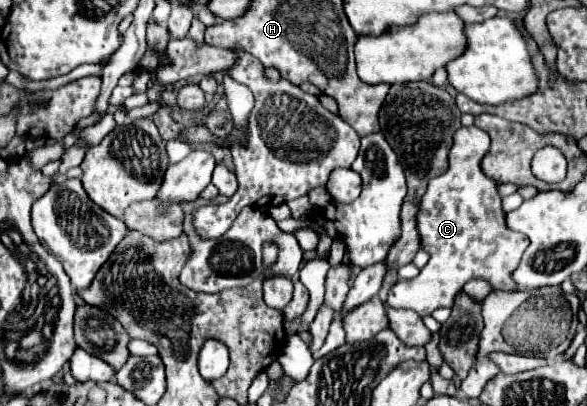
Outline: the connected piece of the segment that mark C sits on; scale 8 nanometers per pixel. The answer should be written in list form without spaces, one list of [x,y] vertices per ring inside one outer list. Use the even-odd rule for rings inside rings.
[[[462,127],[454,135],[454,145],[452,145],[450,155],[448,155],[450,167],[444,175],[430,179],[428,191],[426,191],[422,205],[420,205],[420,211],[418,211],[418,231],[420,231],[420,239],[422,239],[424,249],[430,253],[430,261],[422,267],[418,277],[414,277],[410,281],[398,281],[390,289],[390,295],[388,295],[390,307],[412,309],[420,317],[426,317],[432,311],[436,311],[438,307],[452,307],[456,293],[462,291],[464,283],[474,279],[474,277],[488,279],[494,289],[504,289],[504,291],[516,289],[514,281],[510,279],[510,271],[514,271],[514,267],[518,267],[522,251],[528,247],[530,241],[526,239],[526,235],[510,231],[504,225],[504,213],[500,209],[502,199],[496,191],[494,181],[490,177],[486,177],[480,169],[480,161],[488,151],[490,151],[490,137],[486,135],[486,131],[482,131],[478,127]]]

